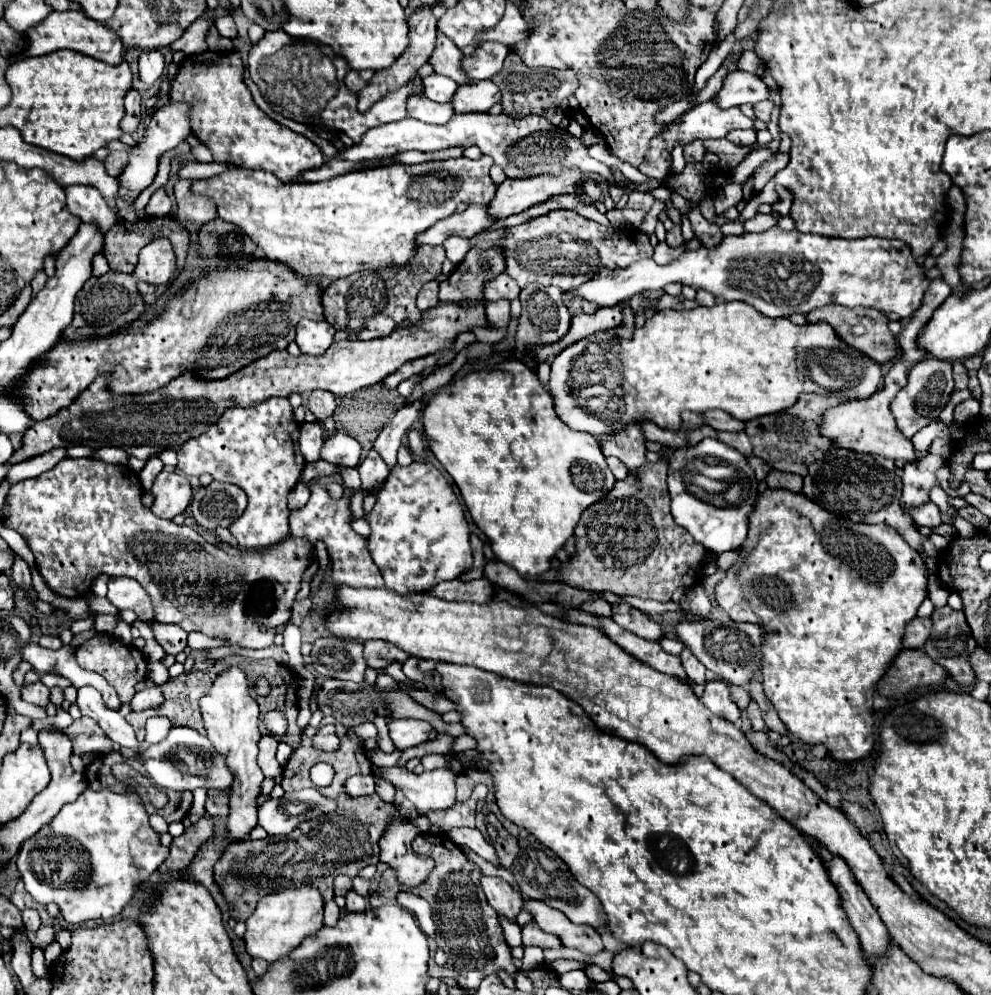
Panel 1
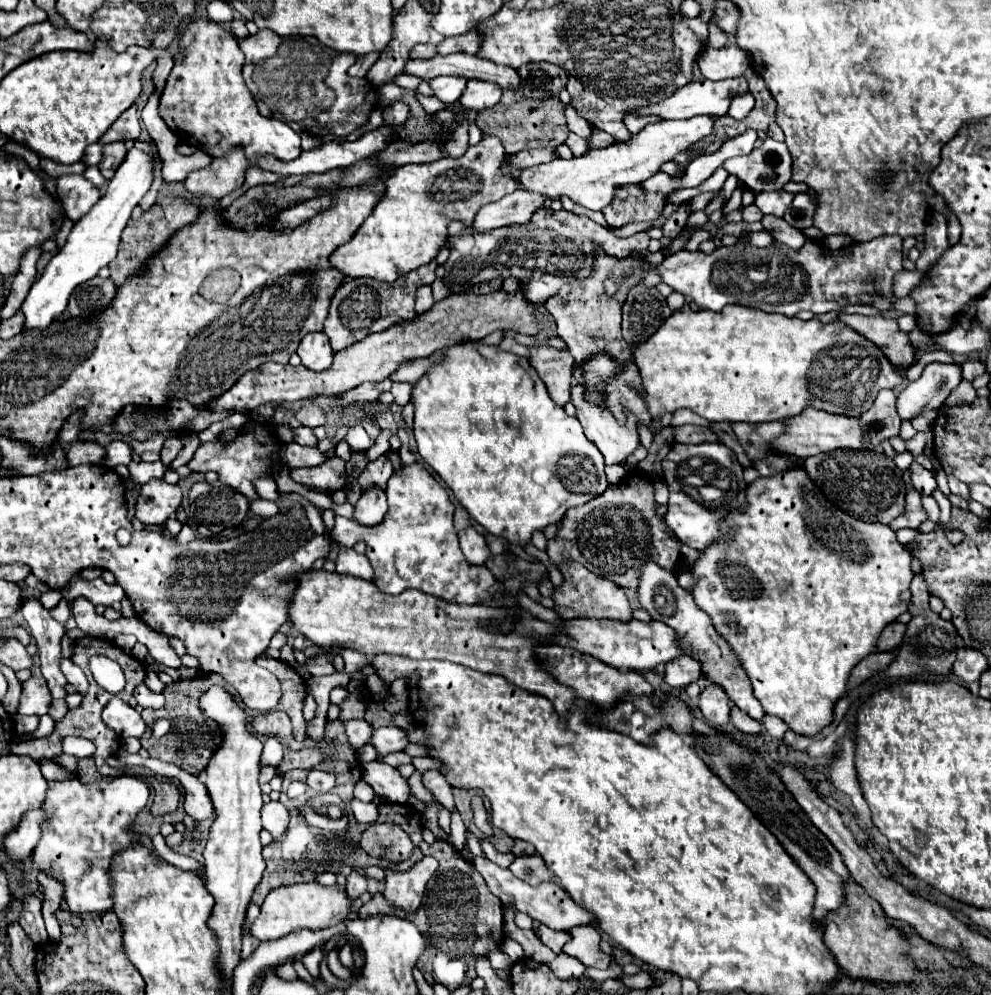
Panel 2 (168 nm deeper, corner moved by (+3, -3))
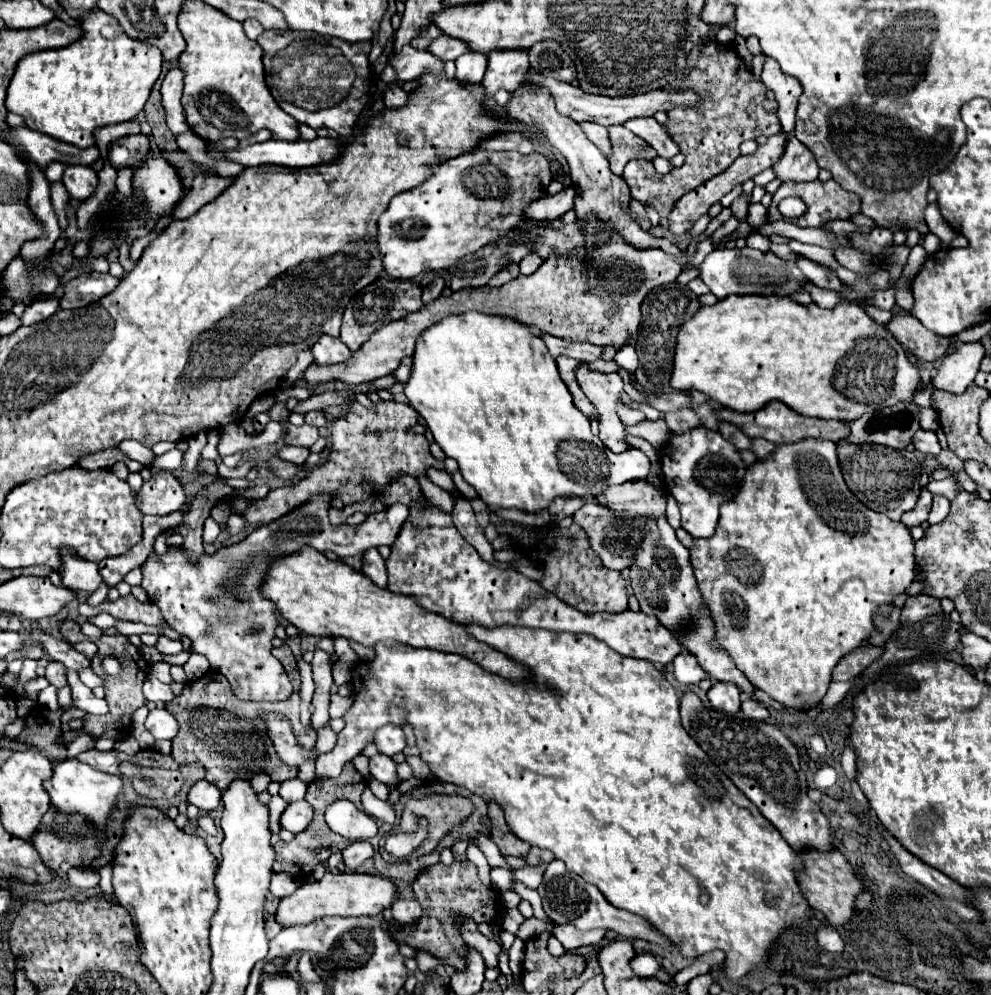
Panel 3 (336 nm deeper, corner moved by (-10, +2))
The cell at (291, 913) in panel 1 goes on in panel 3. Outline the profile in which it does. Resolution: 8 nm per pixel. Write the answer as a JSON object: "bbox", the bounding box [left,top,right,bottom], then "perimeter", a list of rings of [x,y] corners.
{"bbox":[277,872,397,926],"perimeter":[[[327,872],[321,880],[313,884],[301,884],[295,894],[283,898],[277,908],[277,922],[283,926],[297,926],[297,924],[309,924],[315,918],[323,916],[343,916],[343,918],[359,918],[359,916],[377,916],[385,908],[389,908],[395,902],[397,886],[383,876],[373,874],[339,874],[333,876]]]}

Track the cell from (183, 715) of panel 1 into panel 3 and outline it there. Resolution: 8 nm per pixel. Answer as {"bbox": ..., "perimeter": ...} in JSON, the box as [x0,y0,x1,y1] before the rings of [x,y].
{"bbox":[167,644,315,792],"perimeter":[[[283,644],[279,648],[273,648],[271,652],[275,658],[281,660],[281,664],[287,670],[287,676],[291,678],[293,684],[293,694],[279,704],[259,704],[259,702],[243,702],[239,700],[229,684],[227,678],[219,672],[211,672],[199,680],[189,682],[179,696],[175,696],[167,704],[167,712],[175,716],[179,722],[179,734],[173,738],[173,760],[177,764],[189,764],[189,762],[201,762],[207,770],[205,780],[215,784],[221,792],[235,780],[235,776],[247,776],[253,778],[257,772],[265,772],[271,776],[273,782],[283,782],[289,778],[297,778],[299,770],[295,766],[287,766],[279,760],[277,754],[273,754],[273,746],[257,746],[257,740],[261,734],[267,734],[263,716],[265,714],[281,714],[291,722],[293,734],[297,742],[305,748],[311,750],[315,746],[315,730],[313,728],[303,728],[299,722],[299,668],[295,662],[293,652]]]}

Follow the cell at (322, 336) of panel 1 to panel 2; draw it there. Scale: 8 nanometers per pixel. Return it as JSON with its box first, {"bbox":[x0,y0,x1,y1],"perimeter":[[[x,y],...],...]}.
{"bbox":[296,333,332,371],"perimeter":[[[308,333],[298,345],[296,351],[302,359],[302,365],[312,371],[324,371],[332,363],[332,349],[330,341],[324,333]]]}

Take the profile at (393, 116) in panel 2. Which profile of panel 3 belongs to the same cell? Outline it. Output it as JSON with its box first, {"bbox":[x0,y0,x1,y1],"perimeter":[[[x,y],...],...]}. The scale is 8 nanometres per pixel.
{"bbox":[383,84,407,108],"perimeter":[[[391,84],[391,86],[383,92],[383,102],[385,102],[387,108],[399,108],[399,106],[403,106],[403,104],[407,102],[407,94],[405,94],[399,86]]]}

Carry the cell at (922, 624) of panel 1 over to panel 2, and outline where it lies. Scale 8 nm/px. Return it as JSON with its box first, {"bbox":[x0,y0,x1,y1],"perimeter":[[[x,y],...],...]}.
{"bbox":[878,621,906,651],"perimeter":[[[894,621],[892,625],[888,625],[880,639],[878,639],[878,651],[894,651],[900,643],[902,643],[902,637],[906,635],[906,625]]]}

